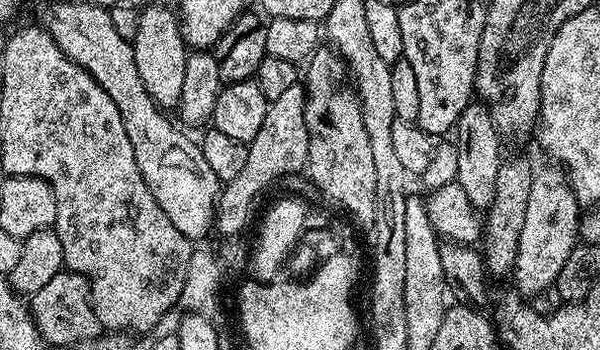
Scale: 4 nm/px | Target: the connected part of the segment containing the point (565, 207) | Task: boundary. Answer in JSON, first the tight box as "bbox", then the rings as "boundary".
{"bbox":[513,164,581,296],"boundary":[[[547,164],[544,170],[536,169],[533,188],[529,188],[529,205],[525,208],[525,224],[521,227],[513,271],[514,289],[523,296],[550,291],[557,276],[561,276],[561,268],[565,268],[565,260],[569,260],[569,252],[573,252],[580,234],[581,203],[575,199],[566,174],[555,164]]]}

